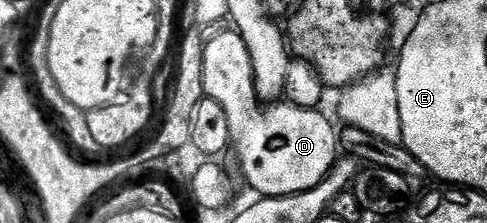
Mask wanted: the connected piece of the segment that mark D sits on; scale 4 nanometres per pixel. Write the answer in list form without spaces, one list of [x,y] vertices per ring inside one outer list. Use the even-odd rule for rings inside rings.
[[[227,28],[223,34],[218,34],[214,39],[209,39],[204,48],[204,88],[206,89],[206,97],[216,100],[216,104],[220,104],[220,108],[224,108],[224,112],[228,112],[228,128],[230,129],[230,140],[234,152],[238,152],[240,162],[242,164],[242,174],[246,177],[246,182],[252,189],[258,193],[258,196],[265,196],[268,198],[289,198],[292,194],[302,194],[305,190],[316,188],[323,182],[328,175],[330,169],[333,168],[334,163],[340,157],[340,134],[334,126],[321,113],[321,109],[315,108],[313,110],[305,110],[299,106],[292,106],[289,104],[270,104],[267,110],[262,110],[263,103],[258,97],[258,93],[254,91],[254,73],[252,72],[252,60],[248,60],[248,48],[244,48],[244,40],[233,29]]]

